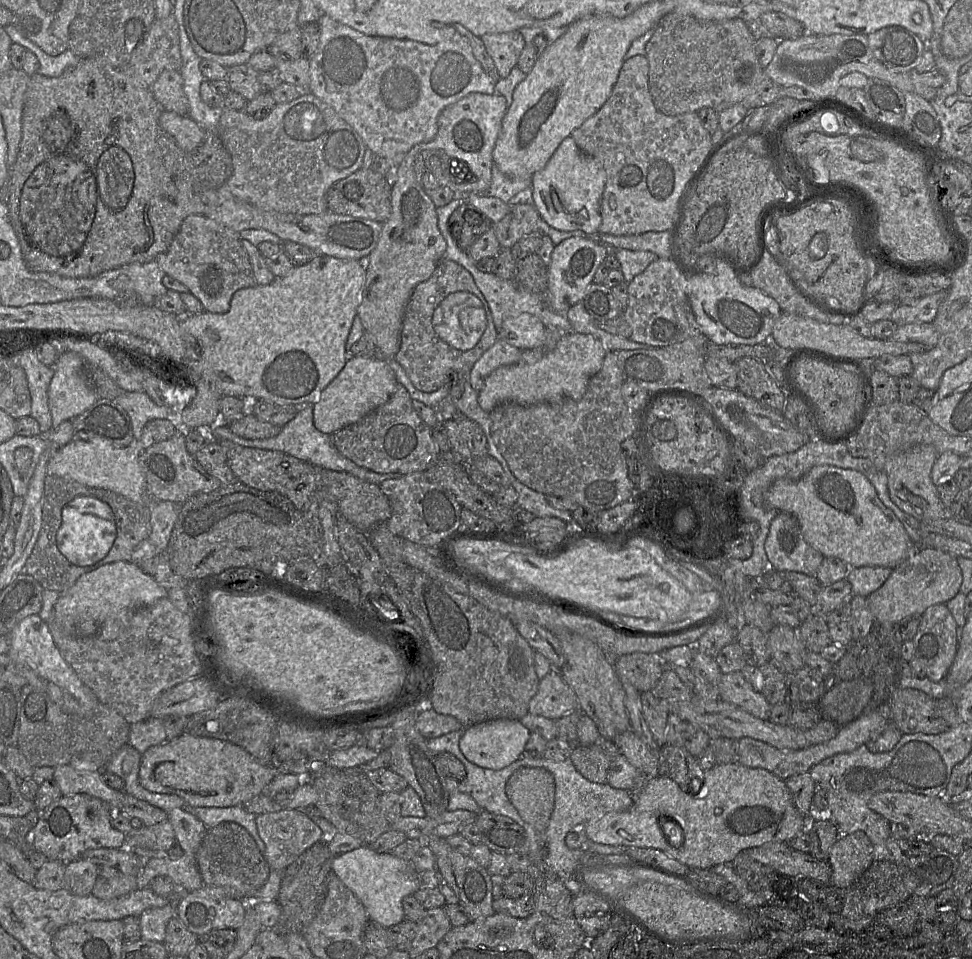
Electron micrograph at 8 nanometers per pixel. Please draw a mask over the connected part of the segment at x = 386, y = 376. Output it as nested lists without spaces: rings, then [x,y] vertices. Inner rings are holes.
[[[350,354],[339,374],[324,388],[313,404],[315,427],[333,435],[388,401],[397,388],[396,376],[386,359]]]

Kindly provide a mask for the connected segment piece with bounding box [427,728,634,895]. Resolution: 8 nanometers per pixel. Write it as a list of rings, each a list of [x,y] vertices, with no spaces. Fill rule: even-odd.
[[[464,728],[427,739],[427,746],[436,756],[448,752],[464,764],[466,777],[462,781],[463,789],[473,797],[481,810],[504,815],[517,822],[527,834],[529,852],[538,851],[538,847],[544,847],[546,843],[547,866],[573,895],[577,894],[574,879],[582,868],[583,850],[569,849],[565,844],[566,835],[608,812],[629,809],[634,801],[632,792],[614,788],[608,783],[589,781],[574,767],[570,757],[564,761],[520,757],[499,770],[479,767],[470,762],[459,748],[463,733]]]

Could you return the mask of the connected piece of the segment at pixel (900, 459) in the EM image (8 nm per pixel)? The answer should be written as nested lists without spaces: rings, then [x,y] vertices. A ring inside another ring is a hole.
[[[917,445],[908,451],[895,454],[887,459],[884,471],[888,477],[891,500],[905,513],[919,521],[937,520],[948,516],[938,495],[938,488],[931,478],[932,467],[938,452],[932,445]]]

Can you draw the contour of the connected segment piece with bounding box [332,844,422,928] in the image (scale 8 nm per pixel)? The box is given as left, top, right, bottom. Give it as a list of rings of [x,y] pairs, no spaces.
[[[368,844],[335,856],[332,872],[362,903],[370,921],[384,928],[390,928],[405,919],[403,898],[413,895],[422,887],[418,871],[411,861],[398,858],[392,853],[377,853]]]

